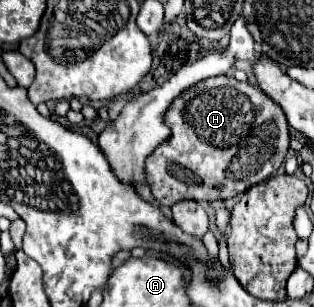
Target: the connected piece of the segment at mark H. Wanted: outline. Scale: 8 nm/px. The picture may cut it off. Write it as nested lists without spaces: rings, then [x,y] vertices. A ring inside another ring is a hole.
[[[215,75],[215,77],[209,77],[209,79],[203,79],[195,85],[191,85],[187,91],[183,91],[167,109],[165,113],[165,123],[169,125],[171,129],[171,137],[167,141],[163,141],[145,161],[145,175],[147,175],[147,185],[151,187],[151,193],[153,197],[157,199],[159,205],[175,205],[179,201],[185,201],[185,199],[193,199],[193,201],[219,201],[219,199],[231,199],[235,197],[237,193],[243,193],[245,189],[265,181],[273,171],[277,171],[281,167],[281,163],[285,161],[287,157],[287,151],[289,151],[289,123],[287,123],[287,117],[283,115],[283,109],[273,101],[269,99],[263,91],[257,91],[257,87],[249,85],[249,83],[241,83],[237,81],[235,77],[229,77],[229,75]]]

